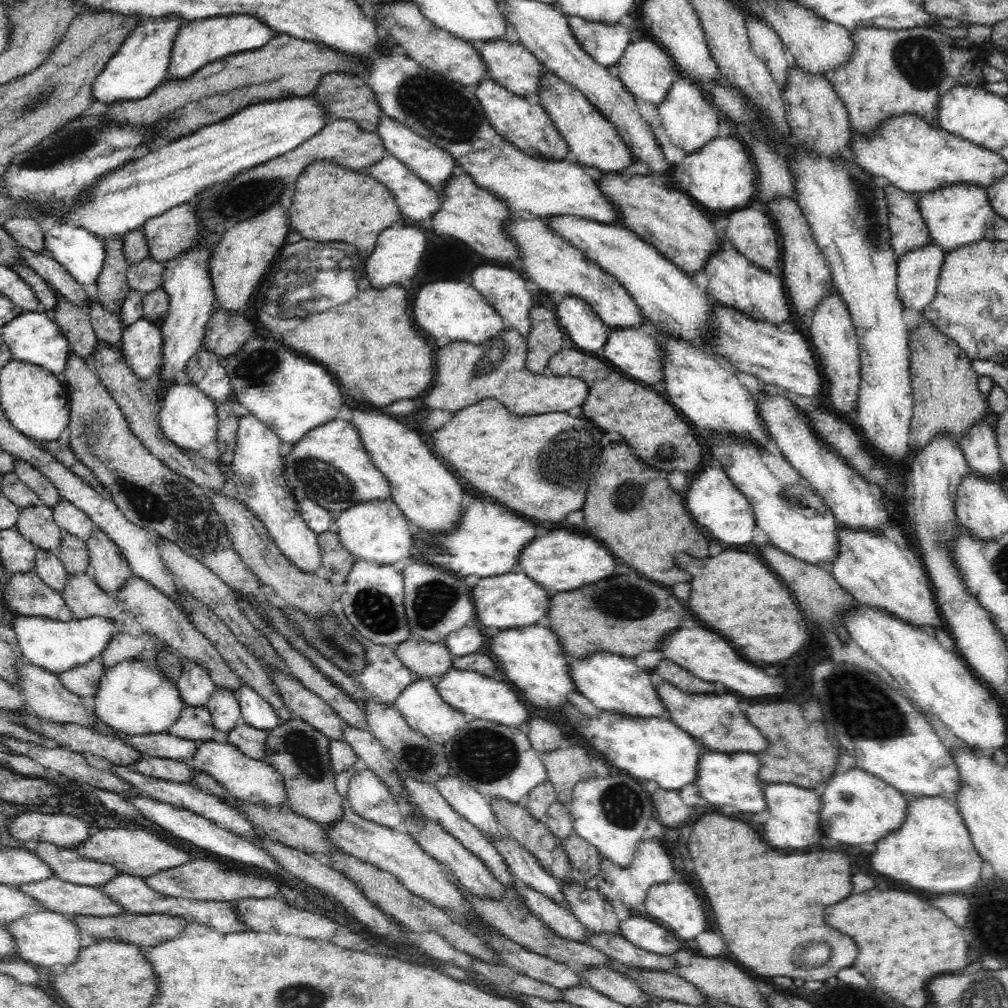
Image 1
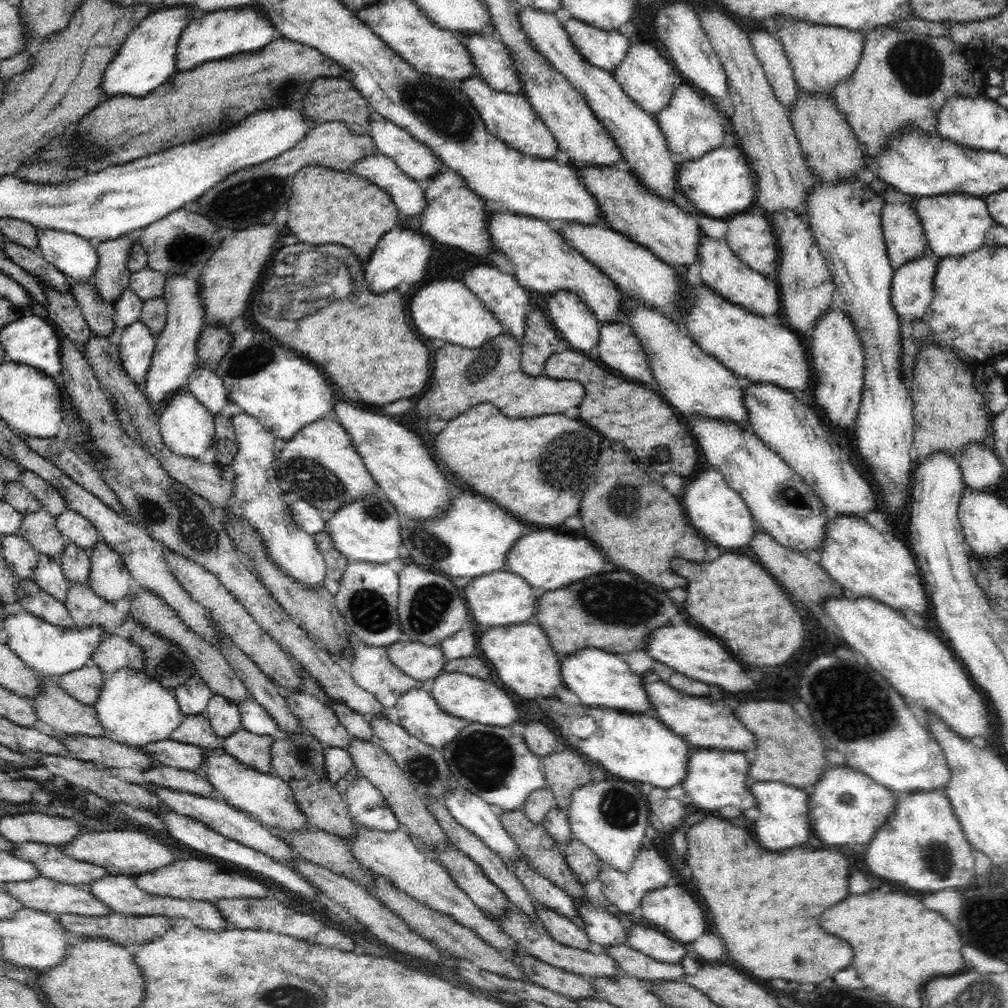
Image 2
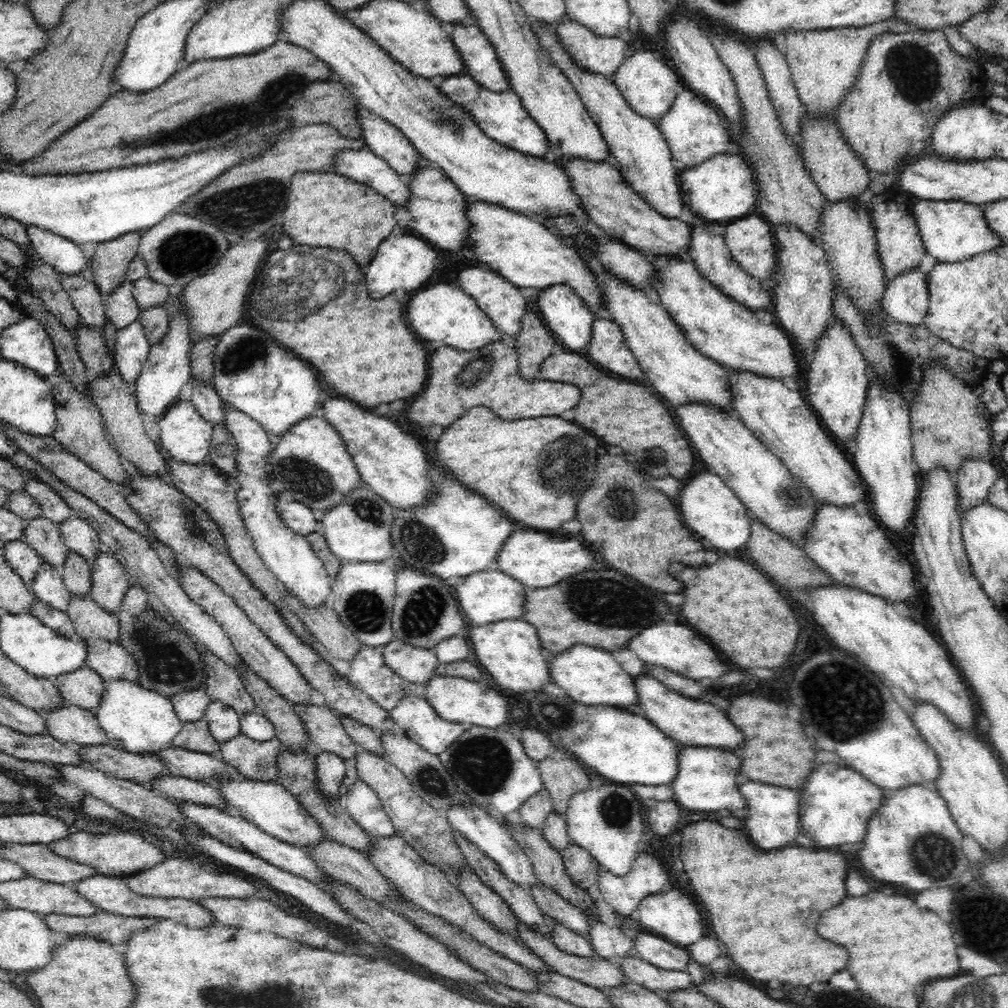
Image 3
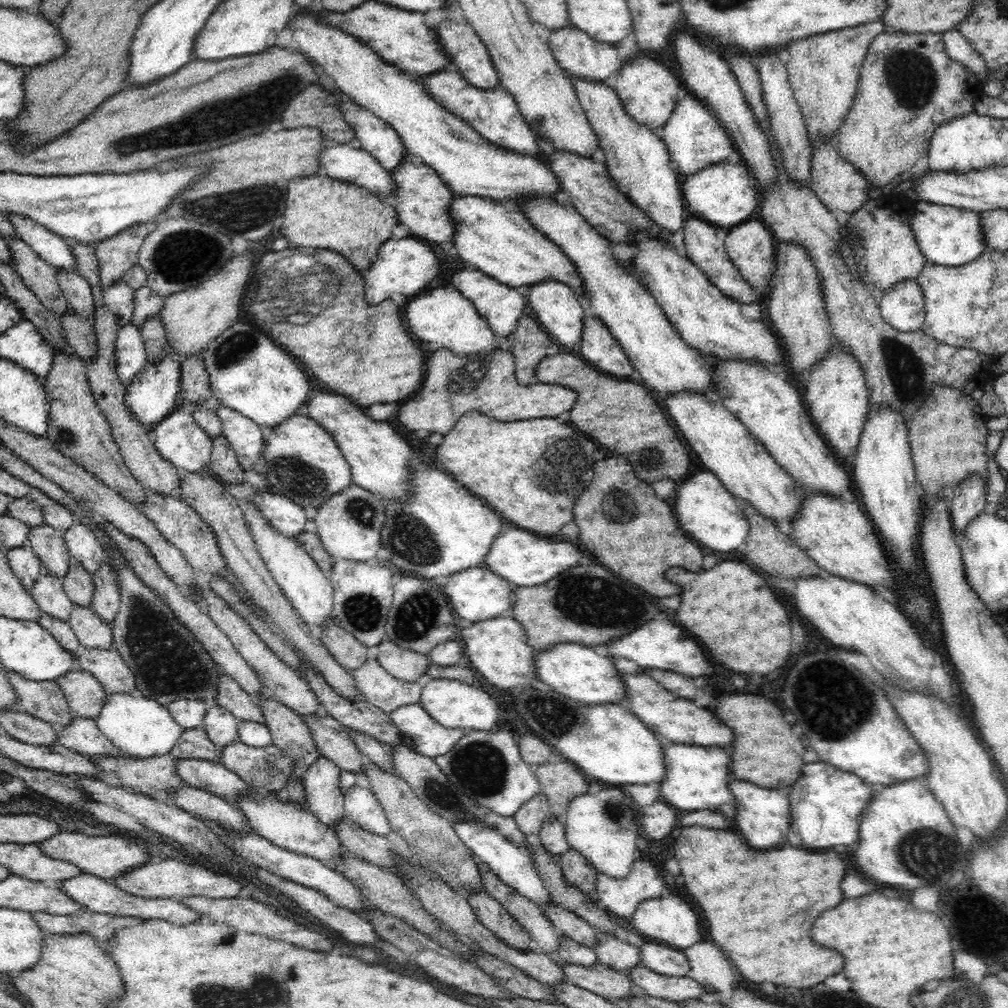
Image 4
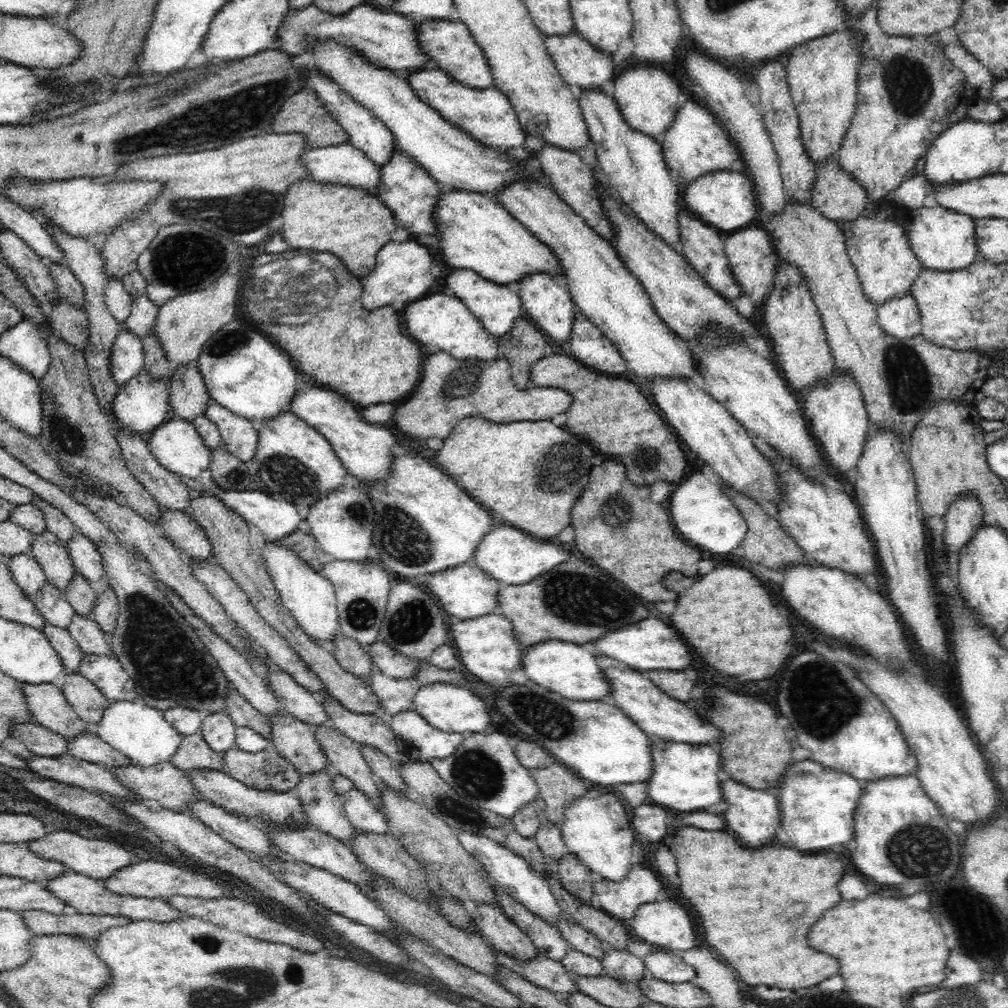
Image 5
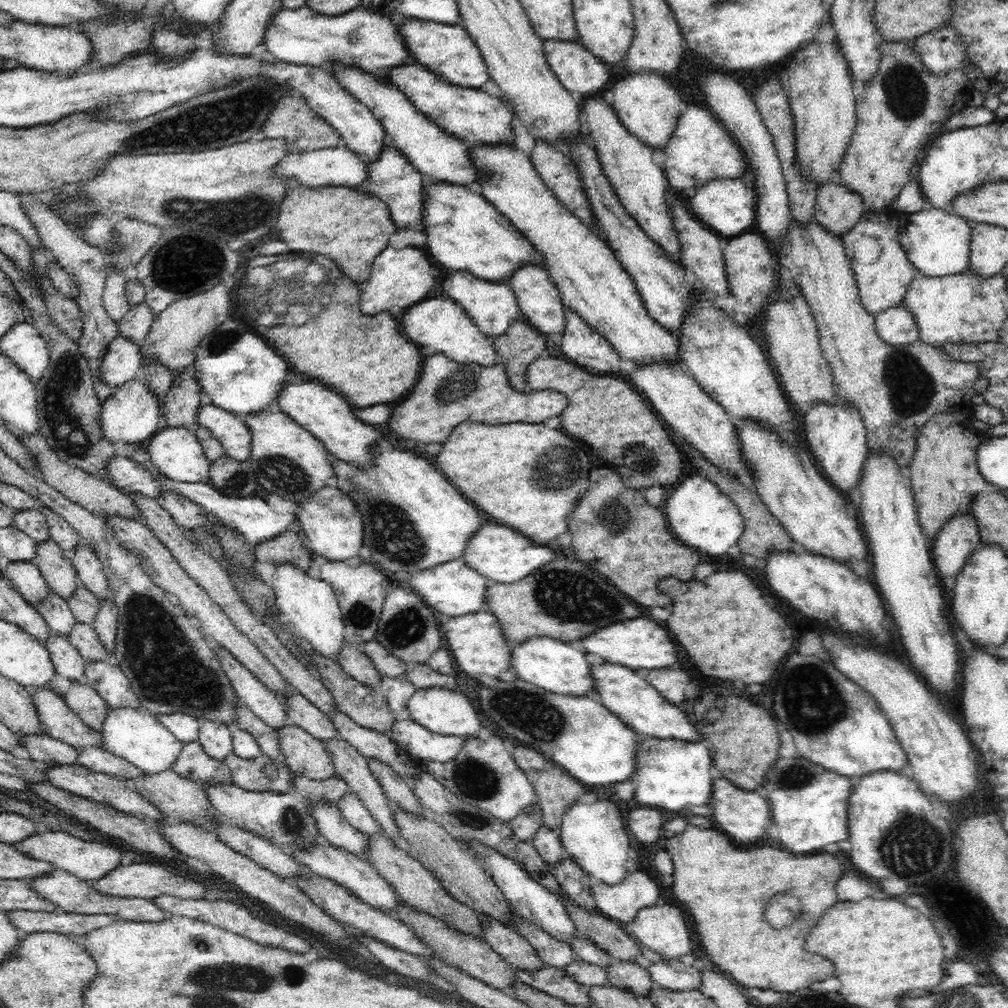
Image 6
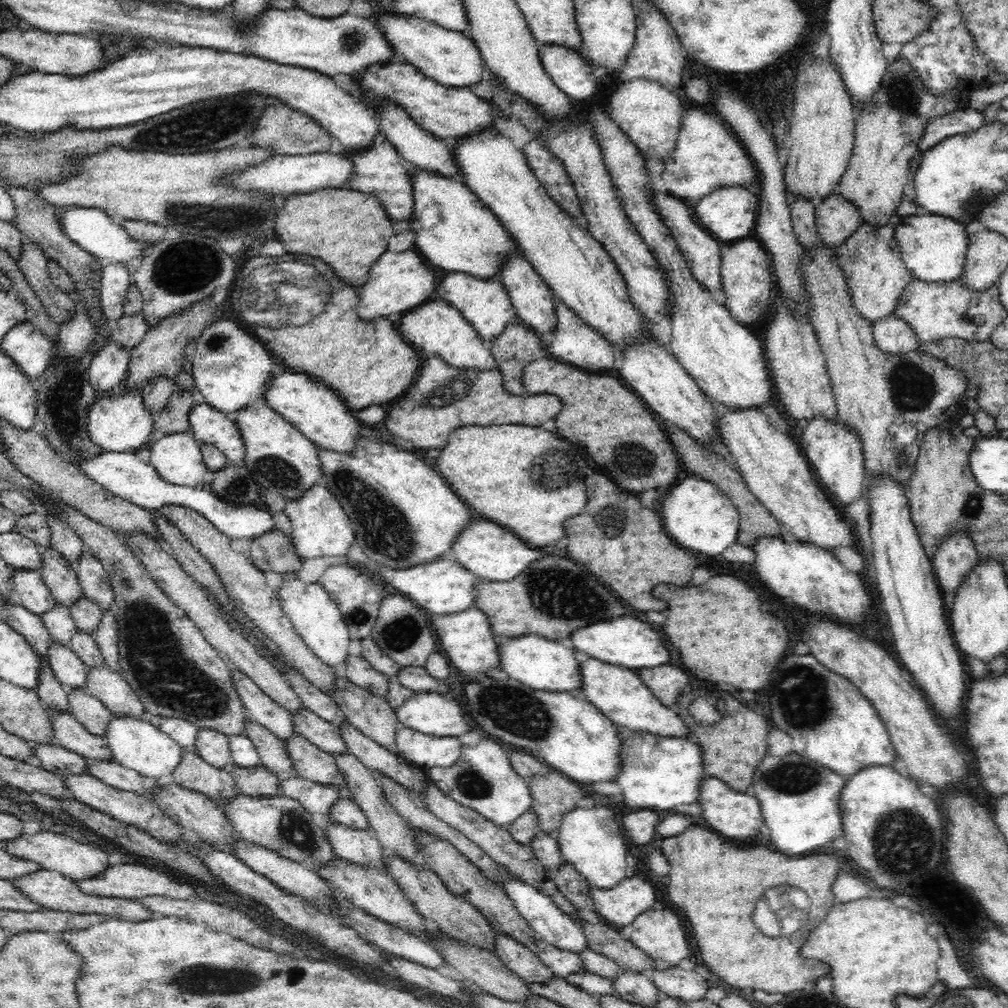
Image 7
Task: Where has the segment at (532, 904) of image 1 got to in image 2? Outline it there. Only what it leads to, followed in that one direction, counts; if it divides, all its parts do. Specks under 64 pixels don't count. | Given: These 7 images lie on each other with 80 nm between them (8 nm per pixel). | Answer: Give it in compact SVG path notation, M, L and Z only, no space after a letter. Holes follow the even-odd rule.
M534 900L534 905L540 922L556 942L578 950L590 948L591 940L584 928L576 926L569 918L542 906L537 900Z

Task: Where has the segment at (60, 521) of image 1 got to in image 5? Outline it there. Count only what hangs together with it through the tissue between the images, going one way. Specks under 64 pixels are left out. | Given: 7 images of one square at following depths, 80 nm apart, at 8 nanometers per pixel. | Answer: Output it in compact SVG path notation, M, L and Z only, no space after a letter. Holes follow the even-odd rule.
M76 532L72 540L66 544L69 549L73 567L87 579L88 582L100 582L103 571L102 557L96 545L85 534Z

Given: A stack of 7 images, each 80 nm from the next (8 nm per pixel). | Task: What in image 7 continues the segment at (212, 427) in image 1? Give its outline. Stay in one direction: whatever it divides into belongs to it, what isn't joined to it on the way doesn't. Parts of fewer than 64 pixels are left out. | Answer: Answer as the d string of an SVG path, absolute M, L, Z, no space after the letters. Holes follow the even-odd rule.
M174 431L168 434L156 435L152 439L151 457L148 464L154 467L159 477L175 486L206 487L204 474L208 467L204 464L200 444L190 431Z

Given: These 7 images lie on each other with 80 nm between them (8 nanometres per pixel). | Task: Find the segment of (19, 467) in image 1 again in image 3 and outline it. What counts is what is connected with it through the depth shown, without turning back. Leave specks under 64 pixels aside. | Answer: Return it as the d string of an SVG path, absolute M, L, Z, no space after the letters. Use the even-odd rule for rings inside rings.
M28 477L25 492L36 499L43 510L43 517L52 522L62 524L74 515L70 505L46 483Z

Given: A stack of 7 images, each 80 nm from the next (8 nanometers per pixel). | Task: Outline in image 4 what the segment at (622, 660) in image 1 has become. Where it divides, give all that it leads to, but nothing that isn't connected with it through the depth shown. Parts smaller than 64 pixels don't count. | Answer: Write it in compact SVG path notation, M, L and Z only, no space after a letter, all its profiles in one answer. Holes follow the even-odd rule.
M577 642L554 645L550 650L535 654L539 680L566 698L586 705L608 704L628 700L622 673L612 663L611 656L598 656L592 647Z

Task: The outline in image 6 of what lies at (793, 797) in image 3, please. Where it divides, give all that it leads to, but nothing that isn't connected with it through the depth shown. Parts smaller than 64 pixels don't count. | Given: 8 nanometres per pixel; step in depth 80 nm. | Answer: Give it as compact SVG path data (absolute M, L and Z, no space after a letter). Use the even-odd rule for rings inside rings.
M714 776L711 790L712 811L709 816L715 828L740 840L740 842L760 842L766 835L770 824L774 824L768 799L759 790L742 790L734 786L728 779Z

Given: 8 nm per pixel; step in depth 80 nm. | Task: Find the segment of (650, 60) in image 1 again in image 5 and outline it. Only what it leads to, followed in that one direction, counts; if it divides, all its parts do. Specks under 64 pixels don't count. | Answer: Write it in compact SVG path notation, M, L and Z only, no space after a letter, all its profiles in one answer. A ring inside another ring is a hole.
M640 63L631 69L625 69L615 80L615 101L627 123L635 130L643 131L654 139L661 139L673 122L677 108L688 100L688 96L676 86L676 82L652 63Z

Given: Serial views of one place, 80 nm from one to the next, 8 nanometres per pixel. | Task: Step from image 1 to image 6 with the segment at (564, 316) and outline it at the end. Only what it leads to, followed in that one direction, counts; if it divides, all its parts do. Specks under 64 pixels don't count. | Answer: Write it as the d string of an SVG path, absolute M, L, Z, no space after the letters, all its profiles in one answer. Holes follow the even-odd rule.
M520 266L520 270L516 270L516 274L508 277L506 282L512 286L521 319L528 322L544 336L564 334L564 313L566 313L567 308L563 305L559 287L551 281L546 270L538 266Z

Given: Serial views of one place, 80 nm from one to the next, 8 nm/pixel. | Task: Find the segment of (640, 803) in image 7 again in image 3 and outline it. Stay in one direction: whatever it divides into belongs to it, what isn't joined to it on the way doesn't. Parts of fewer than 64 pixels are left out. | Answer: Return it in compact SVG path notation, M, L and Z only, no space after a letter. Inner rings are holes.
M711 747L684 748L679 758L678 776L671 782L673 798L684 810L698 810L698 812L712 812L727 808L729 811L738 810L746 806L746 798L740 791L740 770L742 758L737 751L726 751Z

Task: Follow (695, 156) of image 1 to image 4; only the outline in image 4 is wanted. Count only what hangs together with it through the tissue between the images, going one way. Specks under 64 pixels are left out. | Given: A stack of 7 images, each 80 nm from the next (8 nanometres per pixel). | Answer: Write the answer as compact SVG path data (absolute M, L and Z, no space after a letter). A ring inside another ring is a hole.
M716 162L706 166L696 174L681 177L681 189L687 212L697 218L714 224L714 227L732 229L738 223L752 220L759 210L759 189L755 185L752 174L744 163L732 164Z

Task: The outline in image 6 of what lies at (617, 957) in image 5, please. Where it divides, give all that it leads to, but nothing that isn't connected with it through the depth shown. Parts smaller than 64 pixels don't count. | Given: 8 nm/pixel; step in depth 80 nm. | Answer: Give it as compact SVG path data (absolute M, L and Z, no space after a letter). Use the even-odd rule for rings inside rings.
M615 960L606 970L607 984L647 998L654 987L649 972L631 960Z

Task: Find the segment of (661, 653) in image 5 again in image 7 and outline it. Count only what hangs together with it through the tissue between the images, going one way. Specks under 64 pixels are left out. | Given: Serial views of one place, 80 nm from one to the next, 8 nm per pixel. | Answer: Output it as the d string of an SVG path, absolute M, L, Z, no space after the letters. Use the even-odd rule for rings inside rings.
M632 616L616 618L616 622L600 622L600 626L587 626L587 628L588 630L582 628L576 630L570 636L570 640L577 650L602 662L624 668L654 669L662 664L668 664L670 660L670 652L664 646L662 634L652 630L650 624L640 622Z

